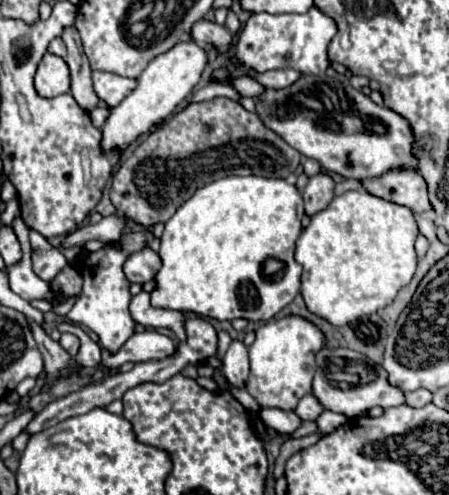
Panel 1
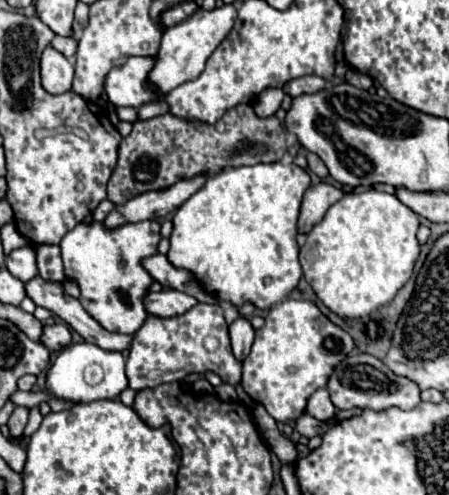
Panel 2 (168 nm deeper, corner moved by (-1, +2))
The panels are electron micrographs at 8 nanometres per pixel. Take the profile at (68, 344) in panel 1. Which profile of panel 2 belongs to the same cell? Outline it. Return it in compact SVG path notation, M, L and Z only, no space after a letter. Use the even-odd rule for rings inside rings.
M44 323L40 343L46 345L50 351L58 353L58 351L62 351L66 345L70 345L70 341L72 341L72 335L70 335L70 329L68 329L66 325L60 325L60 323L46 325L46 323Z

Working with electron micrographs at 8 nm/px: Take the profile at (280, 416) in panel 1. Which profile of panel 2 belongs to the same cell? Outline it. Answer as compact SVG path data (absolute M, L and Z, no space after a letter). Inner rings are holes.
M304 413L304 415L296 421L296 431L298 431L300 435L308 437L308 439L310 439L310 437L316 437L316 435L324 435L328 427L330 427L330 425L328 425L326 421L318 421L318 419L310 417L308 413Z

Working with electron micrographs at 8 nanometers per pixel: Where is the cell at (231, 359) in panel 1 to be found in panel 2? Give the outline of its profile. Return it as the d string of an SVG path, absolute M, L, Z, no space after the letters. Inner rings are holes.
M238 317L230 325L230 341L232 341L232 351L238 361L244 361L248 357L252 341L254 341L254 327L246 317Z

